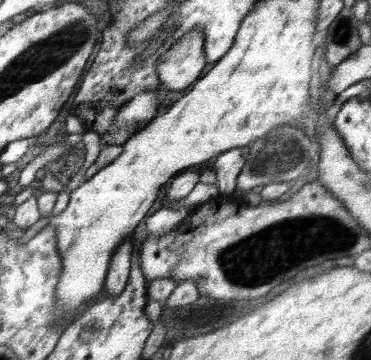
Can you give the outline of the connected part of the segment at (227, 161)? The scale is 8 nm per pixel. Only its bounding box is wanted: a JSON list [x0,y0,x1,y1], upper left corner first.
[212,146,249,196]

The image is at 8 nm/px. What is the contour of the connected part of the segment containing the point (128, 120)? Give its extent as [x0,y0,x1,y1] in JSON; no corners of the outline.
[99,89,158,146]

